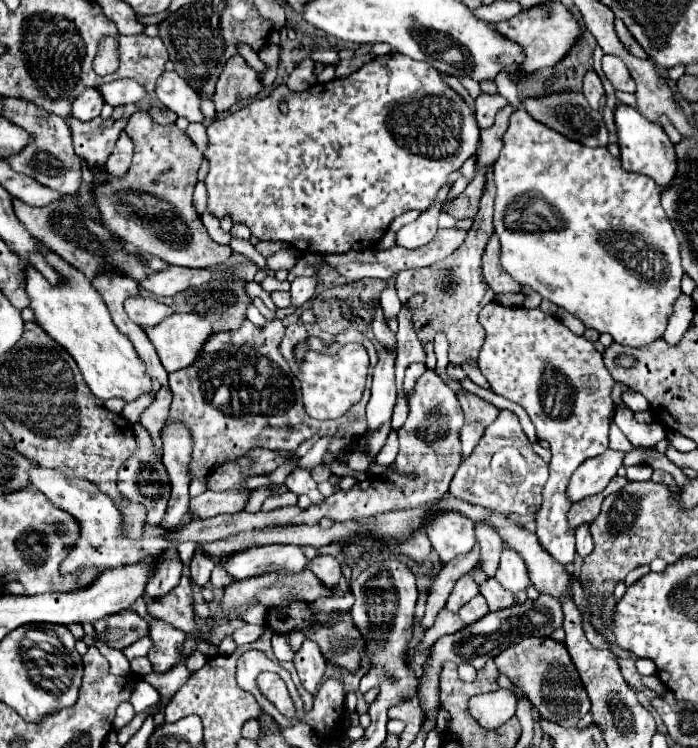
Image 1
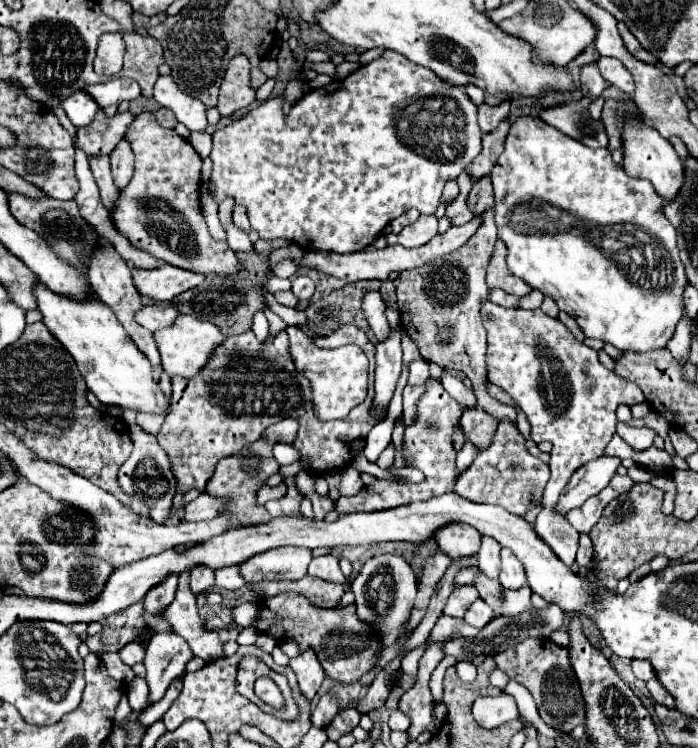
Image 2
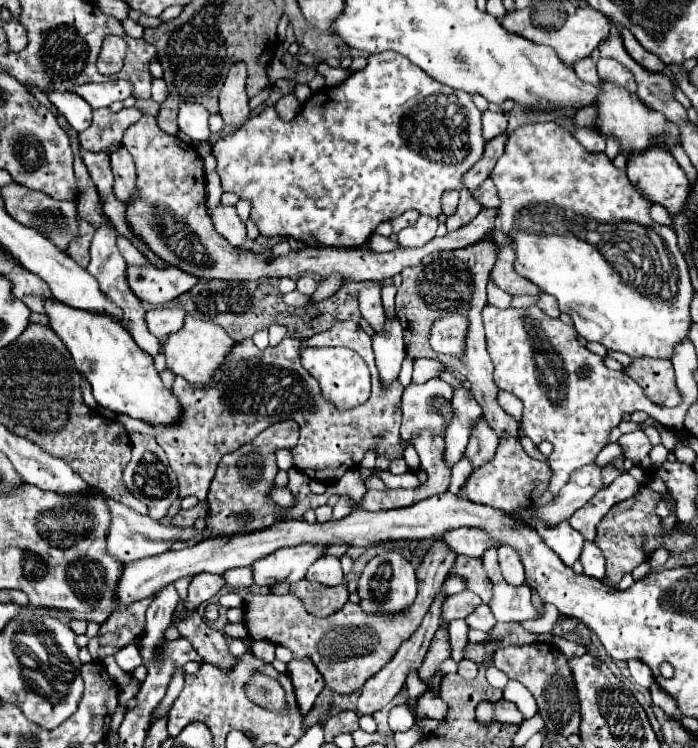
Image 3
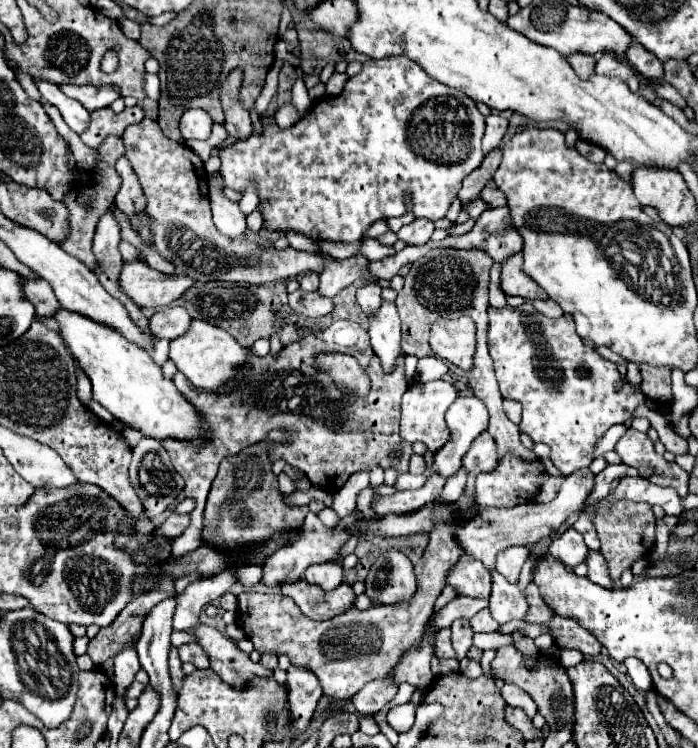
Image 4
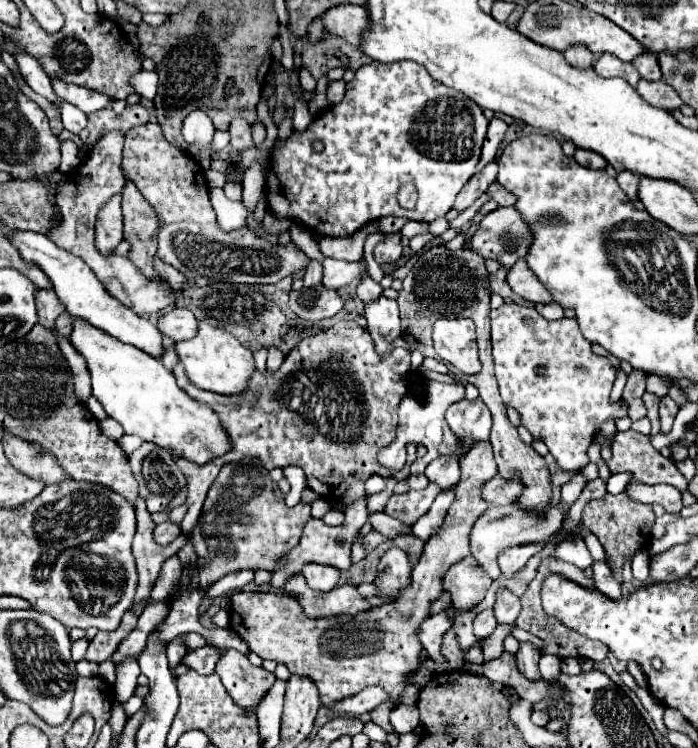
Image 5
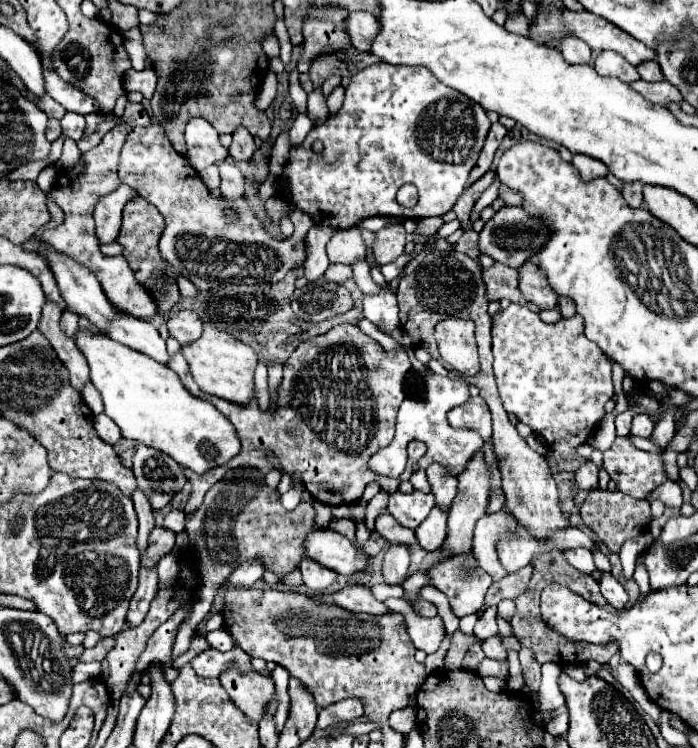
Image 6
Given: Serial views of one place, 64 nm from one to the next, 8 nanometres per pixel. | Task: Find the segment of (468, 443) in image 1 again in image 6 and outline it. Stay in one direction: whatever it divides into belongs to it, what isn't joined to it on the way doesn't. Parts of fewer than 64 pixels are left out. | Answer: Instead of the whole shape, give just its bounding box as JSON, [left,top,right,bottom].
[416,508,446,550]

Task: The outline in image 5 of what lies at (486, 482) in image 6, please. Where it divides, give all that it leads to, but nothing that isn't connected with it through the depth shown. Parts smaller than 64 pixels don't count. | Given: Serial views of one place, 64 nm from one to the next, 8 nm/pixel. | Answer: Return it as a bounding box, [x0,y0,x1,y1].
[230,442,496,732]

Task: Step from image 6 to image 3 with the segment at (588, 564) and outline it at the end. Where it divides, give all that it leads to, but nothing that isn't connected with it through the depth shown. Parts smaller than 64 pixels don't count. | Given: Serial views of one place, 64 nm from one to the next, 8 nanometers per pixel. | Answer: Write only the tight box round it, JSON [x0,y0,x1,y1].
[538,522,584,566]

